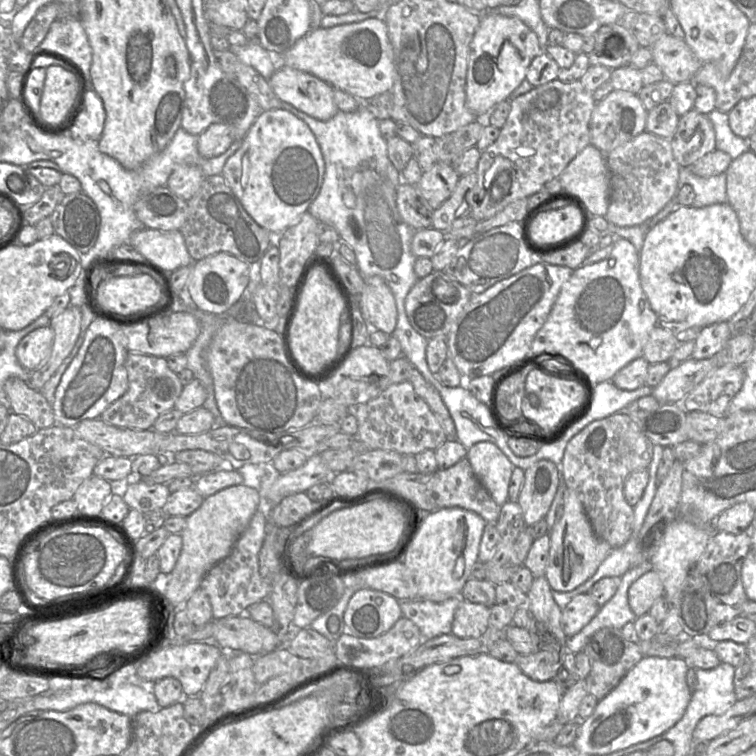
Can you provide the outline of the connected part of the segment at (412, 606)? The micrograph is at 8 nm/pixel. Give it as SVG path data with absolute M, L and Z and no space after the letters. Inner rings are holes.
M452 597L442 602L426 599L405 599L399 602L402 615L419 628L423 639L432 639L442 634L452 634L454 614L461 598Z

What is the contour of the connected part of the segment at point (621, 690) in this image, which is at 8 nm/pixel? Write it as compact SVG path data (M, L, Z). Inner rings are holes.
M643 657L613 690L598 701L593 713L581 722L572 746L588 755L607 755L669 730L683 717L692 698L686 680L690 667L683 658Z

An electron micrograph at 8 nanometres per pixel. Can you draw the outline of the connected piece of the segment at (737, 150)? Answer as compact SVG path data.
M714 109L708 115L713 124L716 149L727 153L733 160L749 150L748 139L733 133L728 122L728 113Z

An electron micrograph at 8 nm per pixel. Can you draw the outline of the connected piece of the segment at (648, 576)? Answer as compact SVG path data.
M654 570L642 575L628 590L629 606L636 617L647 614L661 596L664 596L664 586L660 576Z

